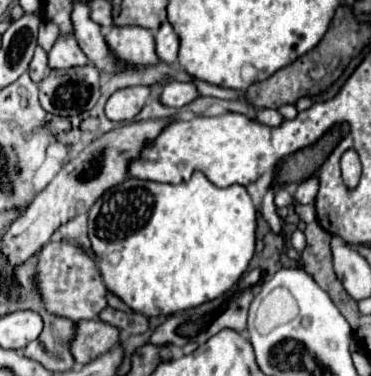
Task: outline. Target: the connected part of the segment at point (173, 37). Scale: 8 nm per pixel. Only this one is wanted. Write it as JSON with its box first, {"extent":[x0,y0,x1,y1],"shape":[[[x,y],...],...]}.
{"extent":[155,21,179,65],"shape":[[[167,21],[161,23],[159,31],[155,33],[155,43],[157,43],[159,59],[163,63],[171,65],[177,59],[177,53],[179,53],[179,37],[177,37],[177,33],[173,31],[173,27]]]}

